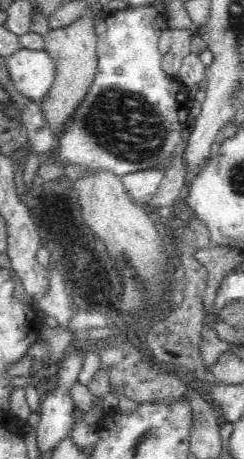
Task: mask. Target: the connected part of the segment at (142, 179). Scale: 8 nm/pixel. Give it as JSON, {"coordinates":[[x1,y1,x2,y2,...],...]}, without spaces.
{"coordinates":[[165,169,137,171,122,176,122,183,126,187,129,197,138,205,146,208,149,200,155,195]]}

